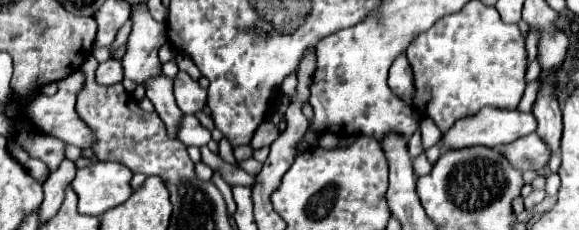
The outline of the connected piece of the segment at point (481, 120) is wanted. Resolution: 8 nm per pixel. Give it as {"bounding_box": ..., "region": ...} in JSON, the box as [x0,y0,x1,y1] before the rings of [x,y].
{"bounding_box":[440,109,536,149],"region":[[[482,109],[478,111],[478,115],[460,119],[458,123],[454,123],[454,127],[450,127],[450,131],[446,131],[440,139],[440,145],[446,149],[466,149],[466,147],[476,147],[476,145],[484,145],[484,147],[500,147],[506,143],[512,143],[518,137],[524,137],[528,133],[532,133],[536,129],[536,121],[532,113],[518,113],[514,111],[500,111],[500,109]]]}

